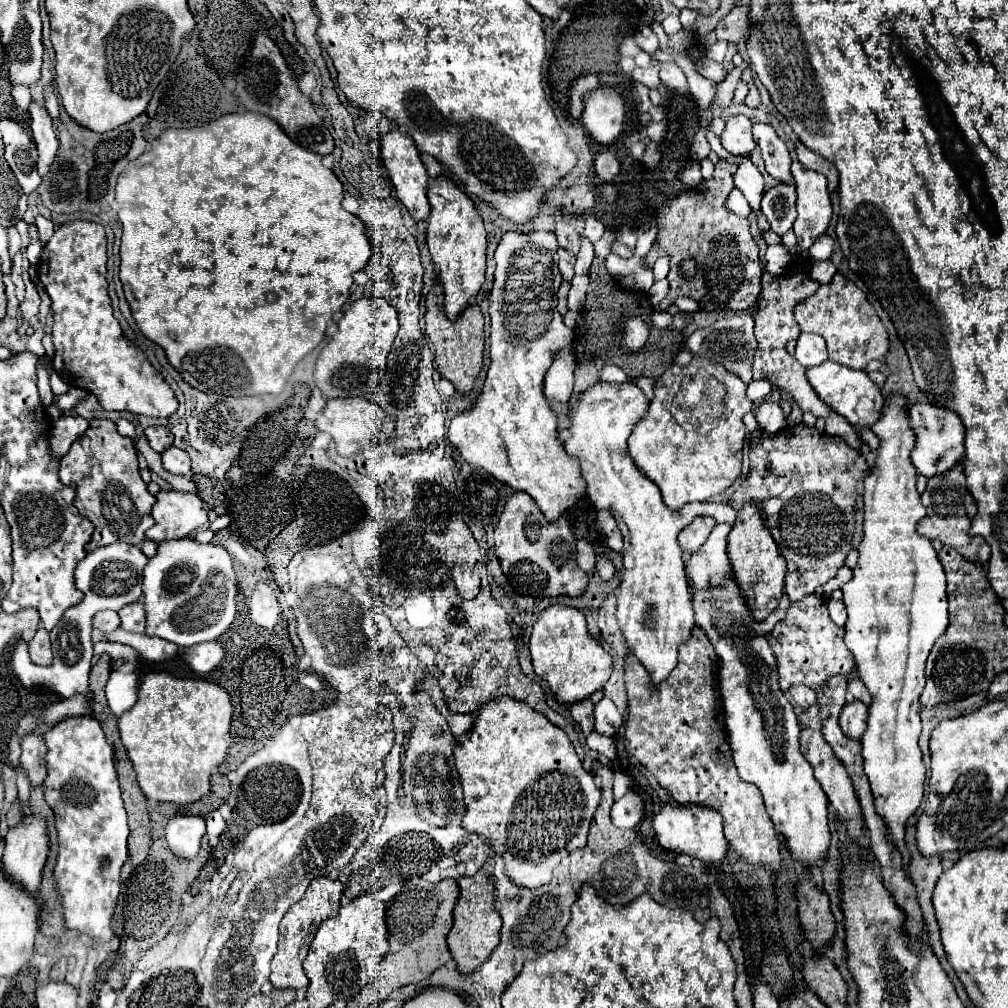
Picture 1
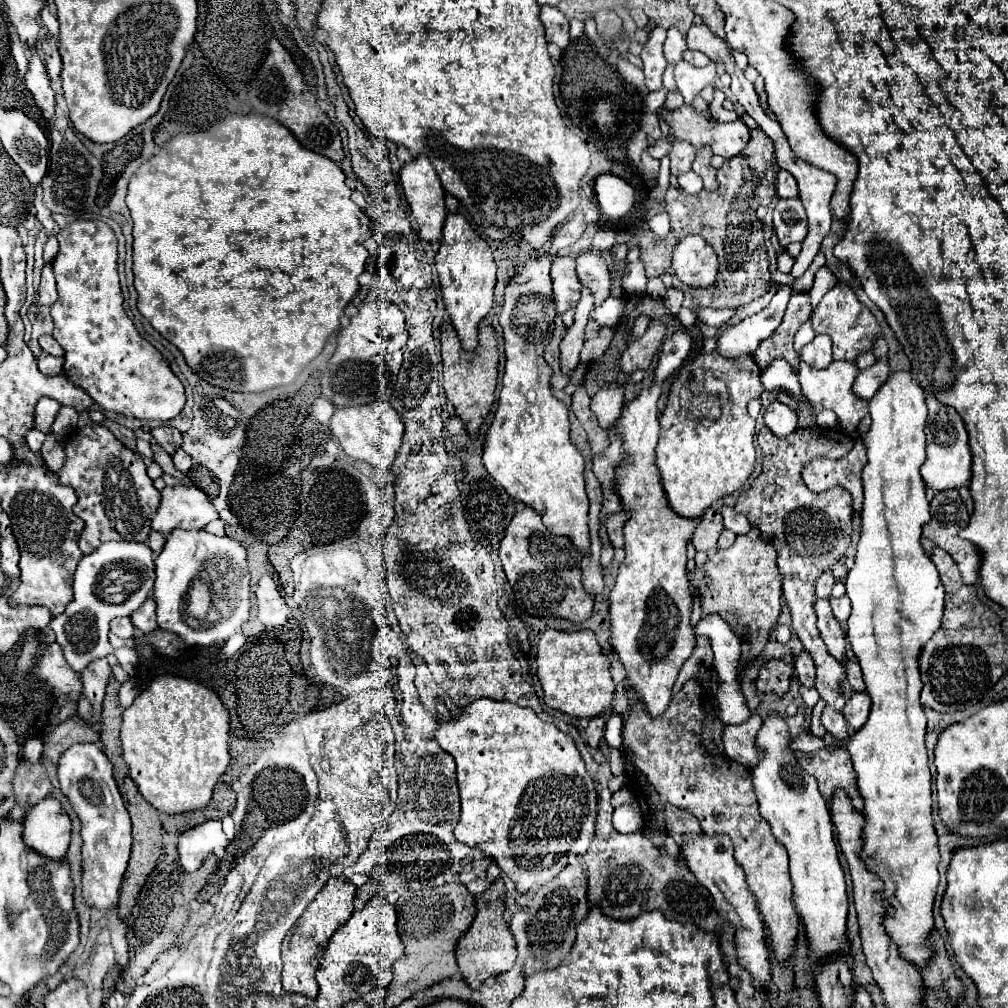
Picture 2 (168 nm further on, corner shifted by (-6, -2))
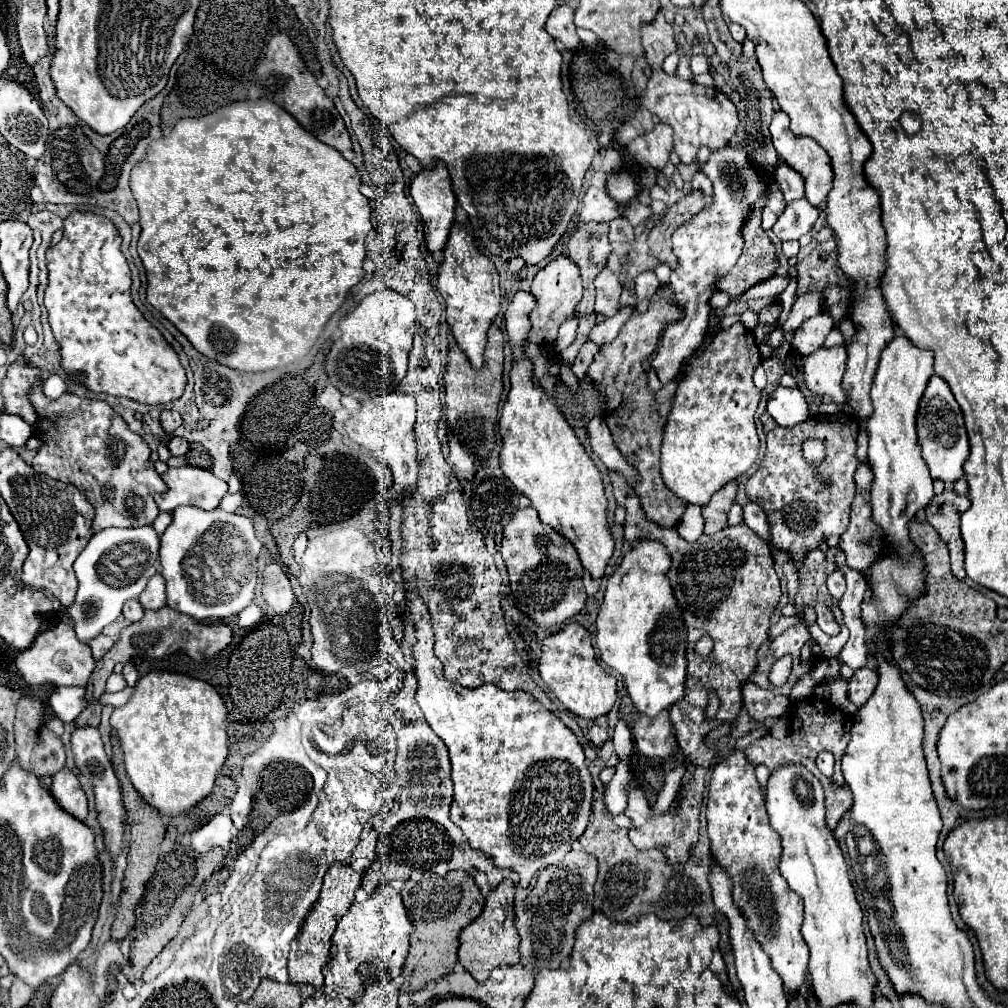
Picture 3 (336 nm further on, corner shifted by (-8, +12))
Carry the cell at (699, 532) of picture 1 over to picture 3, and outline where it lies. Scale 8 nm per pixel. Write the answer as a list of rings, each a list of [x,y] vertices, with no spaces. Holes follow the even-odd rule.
[[[737,480],[725,484],[713,498],[709,500],[707,506],[703,506],[703,518],[705,518],[705,534],[715,534],[717,530],[727,526],[727,514],[731,504],[735,502],[737,496]]]

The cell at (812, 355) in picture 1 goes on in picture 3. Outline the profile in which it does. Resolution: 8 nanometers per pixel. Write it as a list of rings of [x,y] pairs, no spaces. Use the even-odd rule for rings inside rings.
[[[825,312],[807,318],[795,332],[793,332],[793,342],[791,346],[801,354],[801,356],[809,356],[811,352],[815,352],[817,348],[823,346],[827,334],[833,328],[833,318]]]

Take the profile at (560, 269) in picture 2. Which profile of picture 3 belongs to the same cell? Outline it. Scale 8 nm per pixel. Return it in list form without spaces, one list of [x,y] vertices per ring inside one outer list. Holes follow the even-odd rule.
[[[563,254],[555,260],[551,260],[545,268],[541,268],[531,284],[531,294],[535,296],[535,310],[529,314],[531,318],[531,330],[529,330],[529,342],[539,344],[545,350],[551,350],[557,338],[557,330],[559,326],[569,320],[575,318],[575,306],[581,300],[583,294],[583,284],[581,284],[581,274],[577,274],[577,266],[573,266],[573,262],[569,262],[569,258]]]

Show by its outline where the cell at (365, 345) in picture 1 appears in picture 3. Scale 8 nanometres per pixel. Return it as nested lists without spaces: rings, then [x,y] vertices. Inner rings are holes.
[[[395,290],[373,292],[373,294],[365,296],[351,314],[341,318],[339,328],[341,328],[341,336],[333,342],[333,346],[327,354],[327,360],[325,360],[325,370],[329,374],[329,382],[341,394],[349,394],[349,396],[357,398],[359,402],[393,392],[407,374],[407,356],[409,356],[409,350],[413,346],[413,336],[415,336],[413,302]]]

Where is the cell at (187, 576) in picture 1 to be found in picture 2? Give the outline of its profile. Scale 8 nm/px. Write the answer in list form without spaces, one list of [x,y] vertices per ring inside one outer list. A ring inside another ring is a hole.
[[[175,530],[169,534],[163,552],[155,560],[155,604],[161,630],[175,632],[187,646],[215,646],[227,642],[249,616],[249,570],[245,548],[233,538],[219,538],[205,530]]]

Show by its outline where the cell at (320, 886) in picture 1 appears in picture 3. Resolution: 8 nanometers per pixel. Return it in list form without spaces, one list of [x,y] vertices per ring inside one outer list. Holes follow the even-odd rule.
[[[331,864],[329,870],[325,872],[323,888],[319,894],[319,900],[313,904],[313,910],[305,918],[303,930],[291,944],[289,952],[289,978],[295,984],[311,984],[317,990],[323,986],[323,966],[329,960],[329,948],[331,948],[331,936],[335,932],[335,926],[339,918],[349,910],[355,890],[361,886],[361,872],[355,872],[351,866],[345,864]]]

